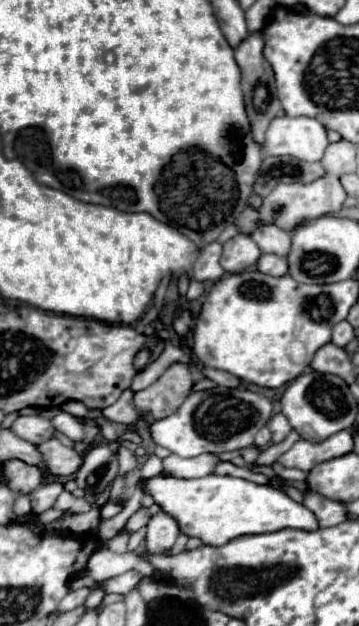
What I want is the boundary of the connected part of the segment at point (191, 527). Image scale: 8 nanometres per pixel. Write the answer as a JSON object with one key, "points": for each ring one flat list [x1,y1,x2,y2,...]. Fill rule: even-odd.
{"points":[[153,476,145,482,145,492,171,516,177,518,179,528,187,536,201,538,203,544,223,546,233,538,247,534,267,534,283,528,317,530,319,520,303,504,289,498,283,490,259,486,243,478,205,476,197,480,179,480,173,476]]}

